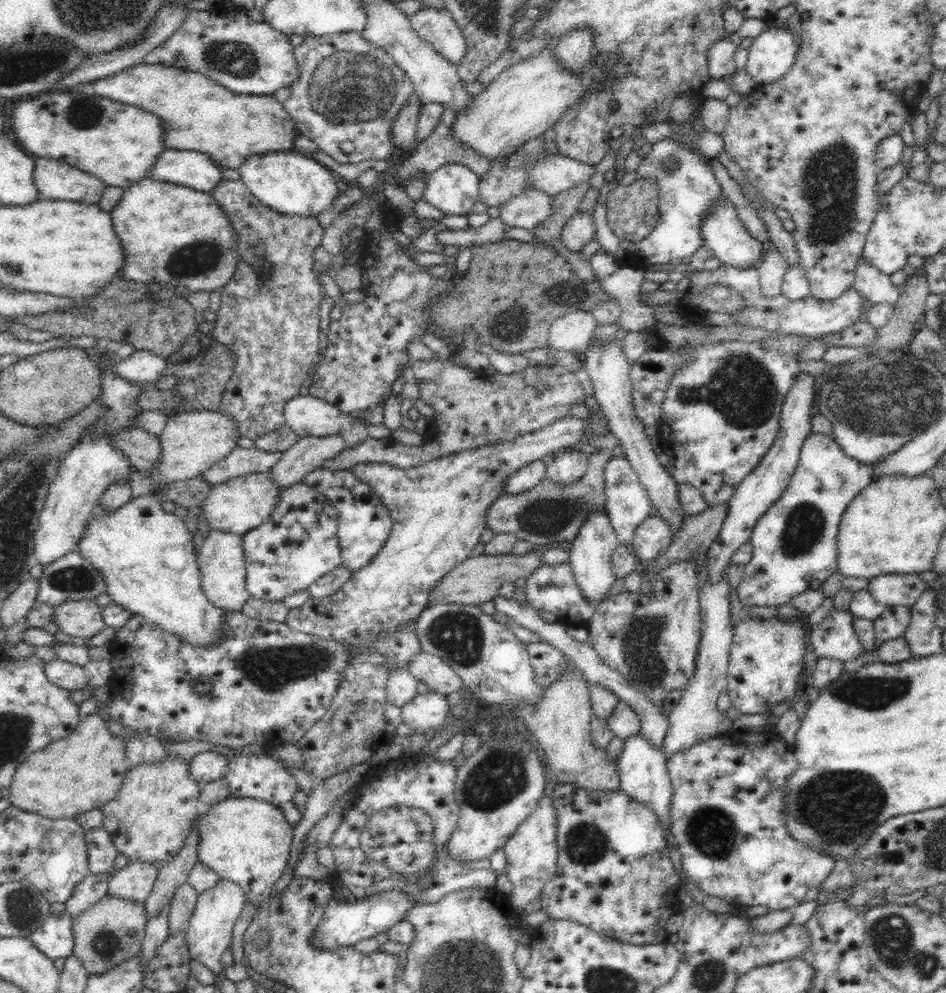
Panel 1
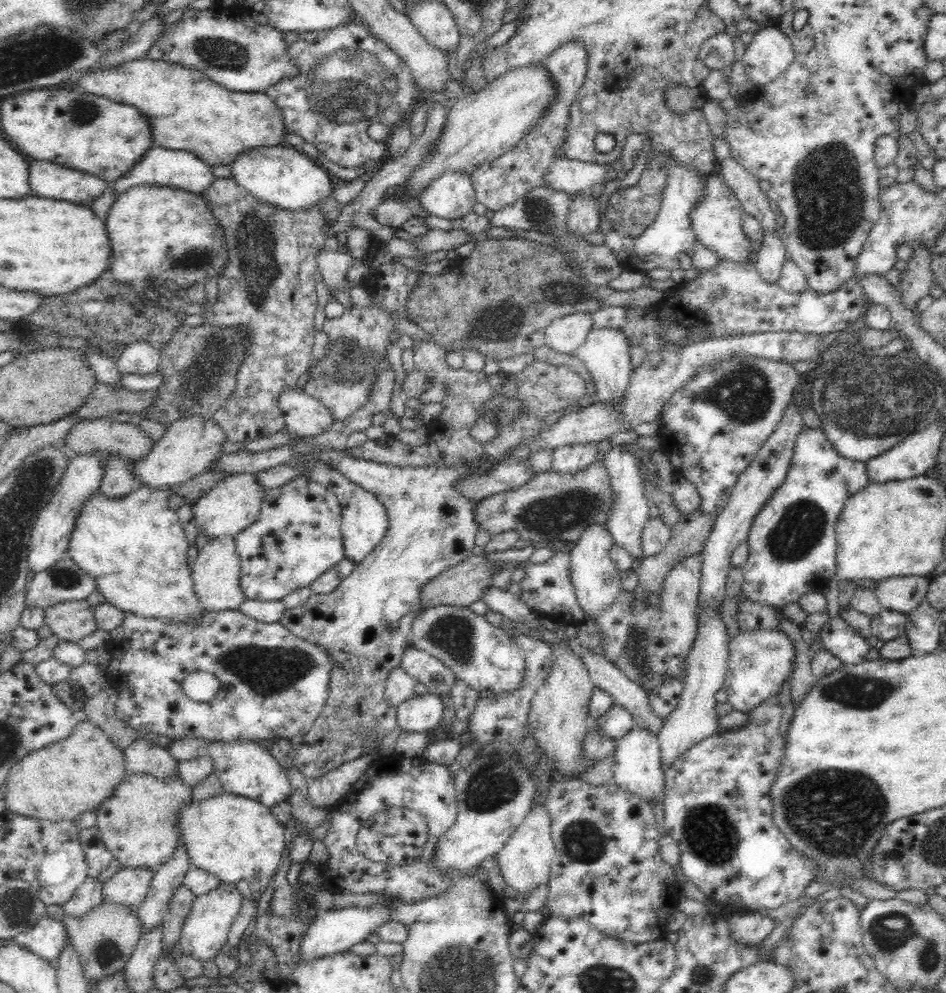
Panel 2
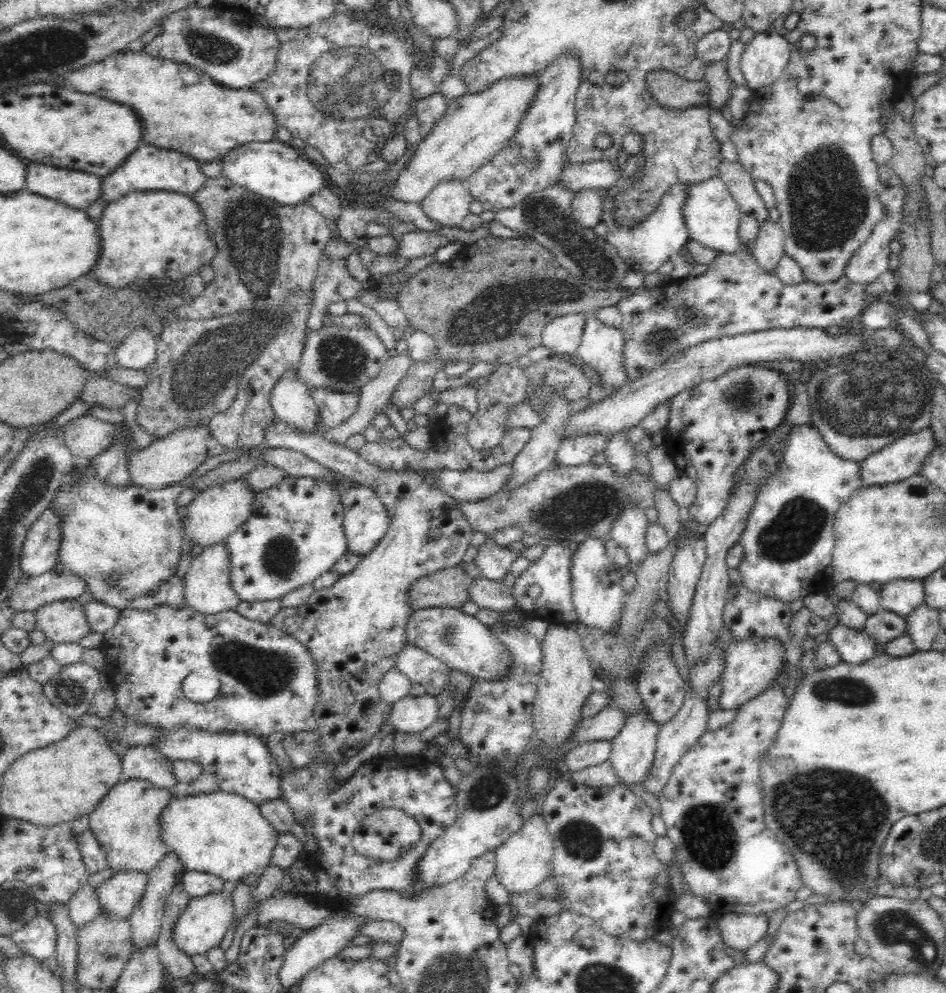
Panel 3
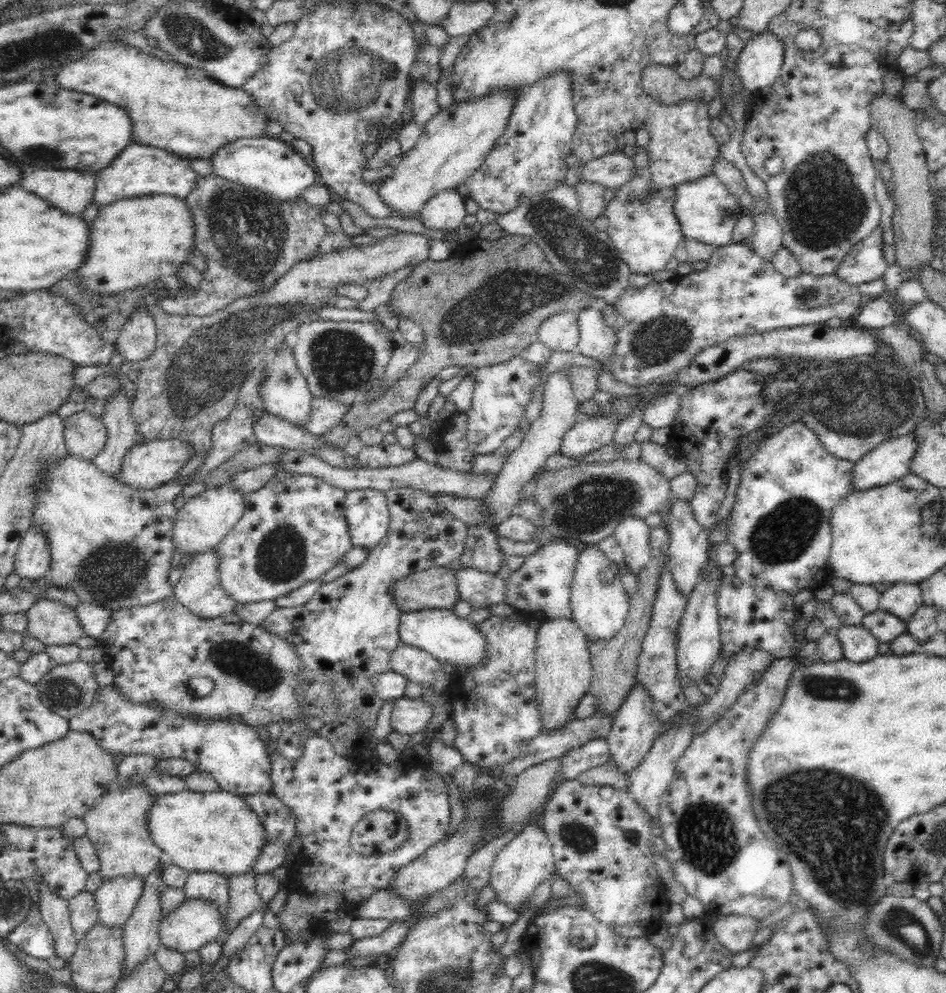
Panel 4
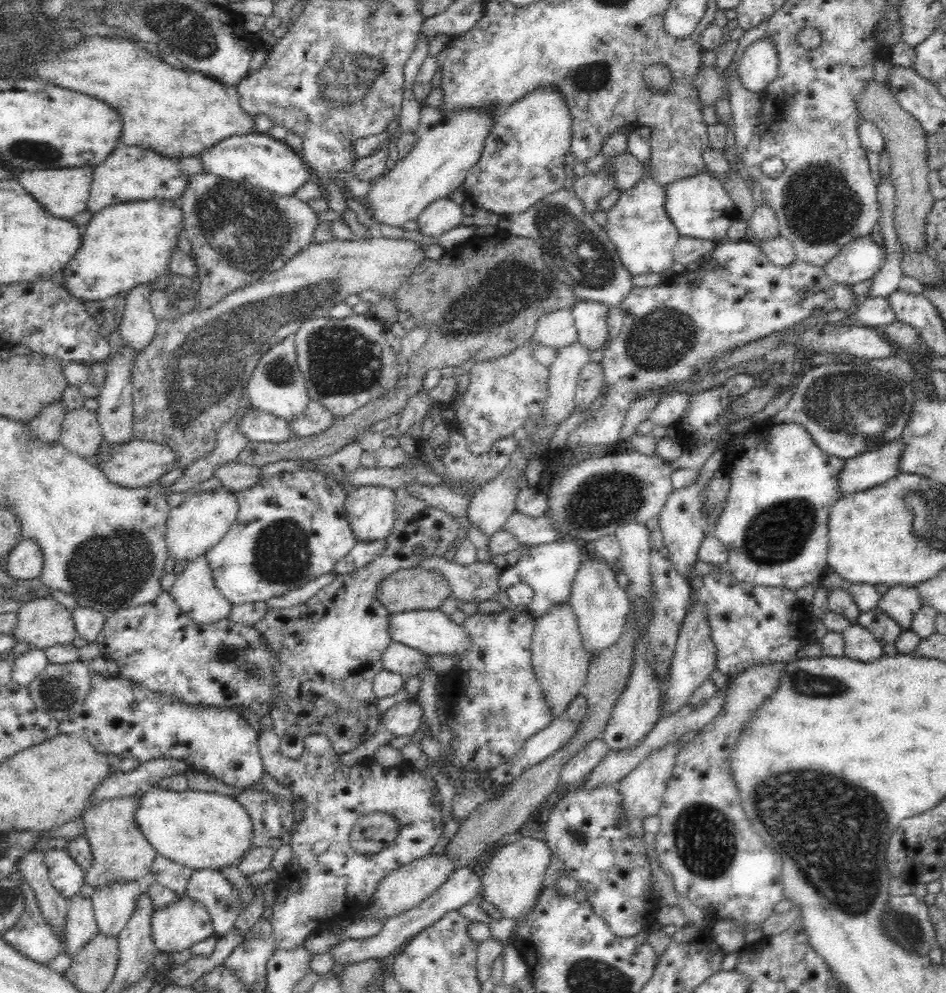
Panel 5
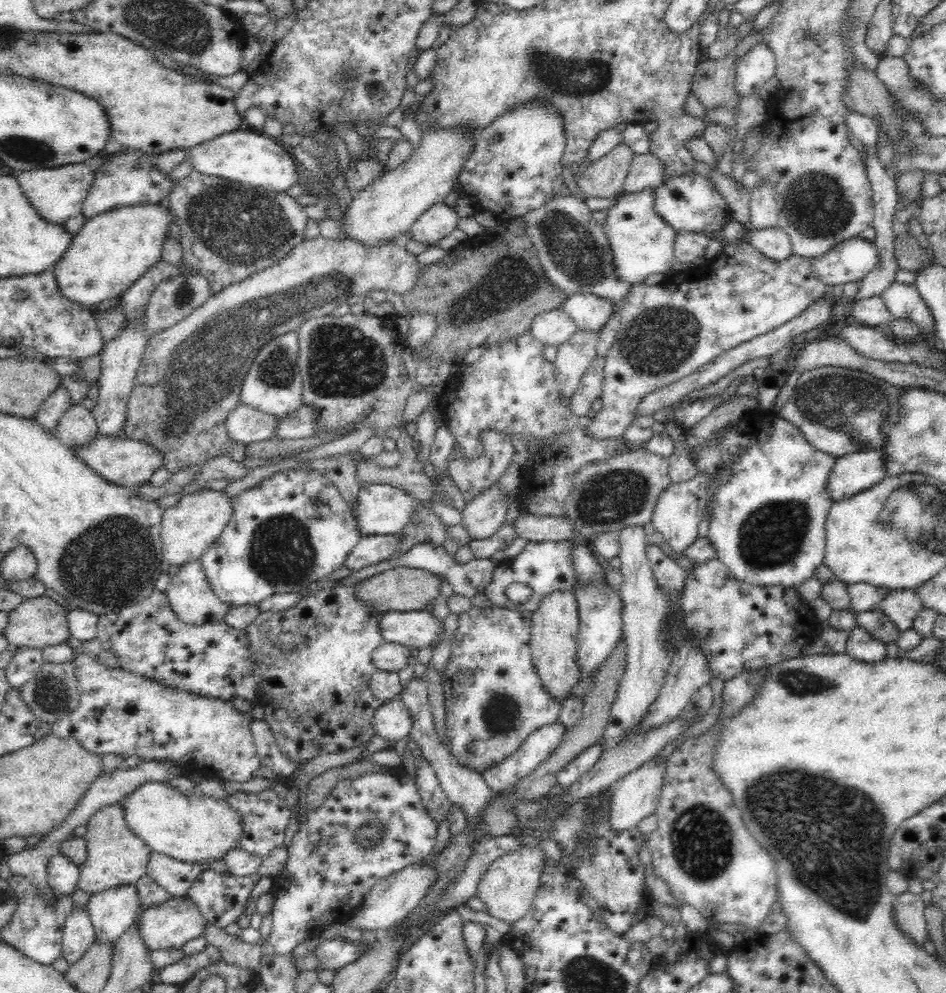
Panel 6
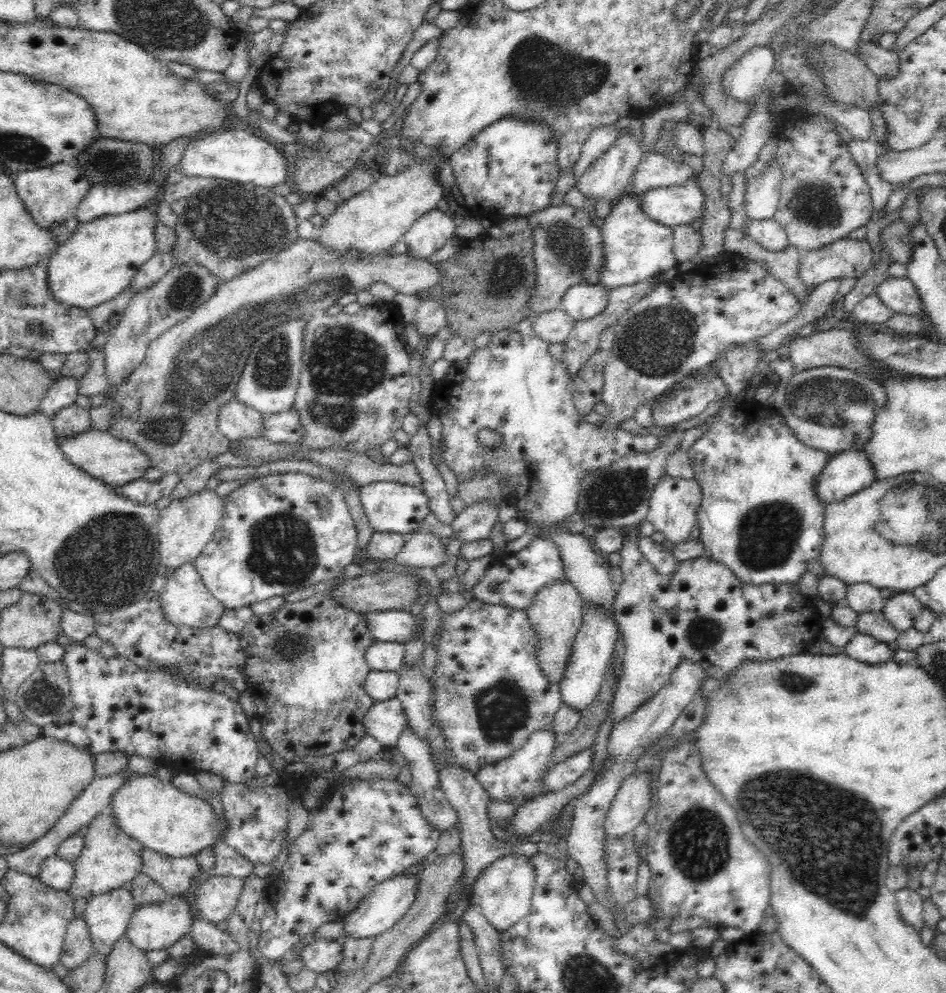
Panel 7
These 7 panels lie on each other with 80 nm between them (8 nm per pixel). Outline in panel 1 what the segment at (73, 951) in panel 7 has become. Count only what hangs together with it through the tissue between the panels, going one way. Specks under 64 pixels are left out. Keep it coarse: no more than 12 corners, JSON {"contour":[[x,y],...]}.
{"contour":[[88,873],[65,902],[71,917],[106,897],[109,874]]}

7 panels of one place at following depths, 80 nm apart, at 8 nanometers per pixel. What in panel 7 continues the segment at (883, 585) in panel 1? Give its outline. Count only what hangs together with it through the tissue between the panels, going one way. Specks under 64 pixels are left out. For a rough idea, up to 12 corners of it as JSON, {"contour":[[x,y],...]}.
{"contour":[[910,591],[897,592],[881,610],[899,632],[913,627],[925,606]]}

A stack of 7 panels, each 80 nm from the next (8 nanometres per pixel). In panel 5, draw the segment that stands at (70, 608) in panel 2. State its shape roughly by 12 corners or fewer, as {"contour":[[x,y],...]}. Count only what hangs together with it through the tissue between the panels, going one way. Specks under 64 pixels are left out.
{"contour":[[53,597],[16,610],[10,635],[36,649],[70,644],[71,611]]}

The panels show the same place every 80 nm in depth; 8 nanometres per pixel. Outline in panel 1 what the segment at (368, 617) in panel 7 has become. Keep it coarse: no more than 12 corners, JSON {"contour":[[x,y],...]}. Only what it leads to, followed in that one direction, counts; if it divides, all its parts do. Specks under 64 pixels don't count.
{"contour":[[478,605],[427,606],[420,650],[481,704],[536,704],[524,643]]}

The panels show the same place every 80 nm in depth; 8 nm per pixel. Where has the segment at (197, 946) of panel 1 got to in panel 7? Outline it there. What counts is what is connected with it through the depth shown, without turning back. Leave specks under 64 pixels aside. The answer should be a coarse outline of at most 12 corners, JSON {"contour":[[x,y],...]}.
{"contour":[[182,896],[135,905],[124,936],[145,952],[190,933]]}

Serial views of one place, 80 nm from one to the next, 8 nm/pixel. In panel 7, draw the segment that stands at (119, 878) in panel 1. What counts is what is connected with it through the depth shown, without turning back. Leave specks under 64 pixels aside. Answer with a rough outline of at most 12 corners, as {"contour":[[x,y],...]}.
{"contour":[[128,886],[87,899],[93,954],[107,956],[135,905]]}

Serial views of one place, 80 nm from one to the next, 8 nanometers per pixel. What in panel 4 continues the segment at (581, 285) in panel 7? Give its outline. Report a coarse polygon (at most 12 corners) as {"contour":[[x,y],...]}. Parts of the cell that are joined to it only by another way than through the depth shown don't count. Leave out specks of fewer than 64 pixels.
{"contour":[[600,308],[578,311],[577,351],[598,360],[612,357],[617,334]]}

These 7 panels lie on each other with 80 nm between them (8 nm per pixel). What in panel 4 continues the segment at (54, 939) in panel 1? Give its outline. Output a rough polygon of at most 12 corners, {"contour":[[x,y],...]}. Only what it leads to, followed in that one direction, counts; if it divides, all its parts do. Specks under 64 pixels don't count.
{"contour":[[30,902],[28,916],[5,939],[28,956],[56,956],[53,935]]}

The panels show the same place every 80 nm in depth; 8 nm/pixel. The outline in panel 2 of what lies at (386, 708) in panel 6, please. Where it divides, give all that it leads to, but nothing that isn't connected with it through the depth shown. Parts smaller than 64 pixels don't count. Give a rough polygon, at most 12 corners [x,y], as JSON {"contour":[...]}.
{"contour":[[414,694],[396,707],[396,728],[426,733],[442,720],[440,695]]}

